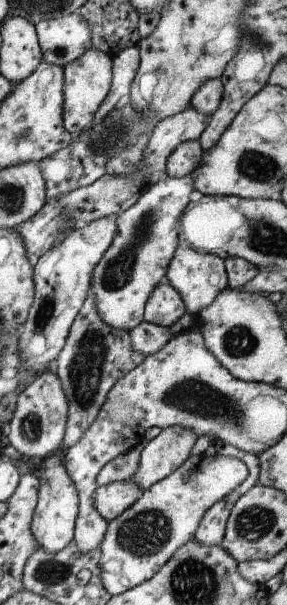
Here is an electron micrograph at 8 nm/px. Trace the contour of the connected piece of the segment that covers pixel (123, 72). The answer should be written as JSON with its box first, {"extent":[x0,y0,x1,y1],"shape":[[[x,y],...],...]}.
{"extent":[94,46,141,123],"shape":[[[138,46],[124,49],[114,56],[114,78],[109,97],[105,99],[100,110],[96,113],[94,123],[103,123],[105,117],[115,110],[122,102],[129,100],[132,94],[133,81],[139,73],[141,51]]]}

